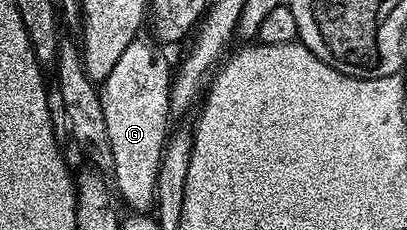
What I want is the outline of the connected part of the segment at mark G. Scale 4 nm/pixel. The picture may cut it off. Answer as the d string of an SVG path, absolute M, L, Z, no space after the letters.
M144 38L133 40L131 46L127 46L127 50L123 50L119 62L115 62L111 74L107 74L107 78L99 88L109 139L113 186L120 201L122 198L130 211L140 213L148 213L156 203L158 168L161 165L165 141L171 132L171 127L169 128L171 68L169 72L169 60L160 52L162 49L152 39L149 40L144 40Z

